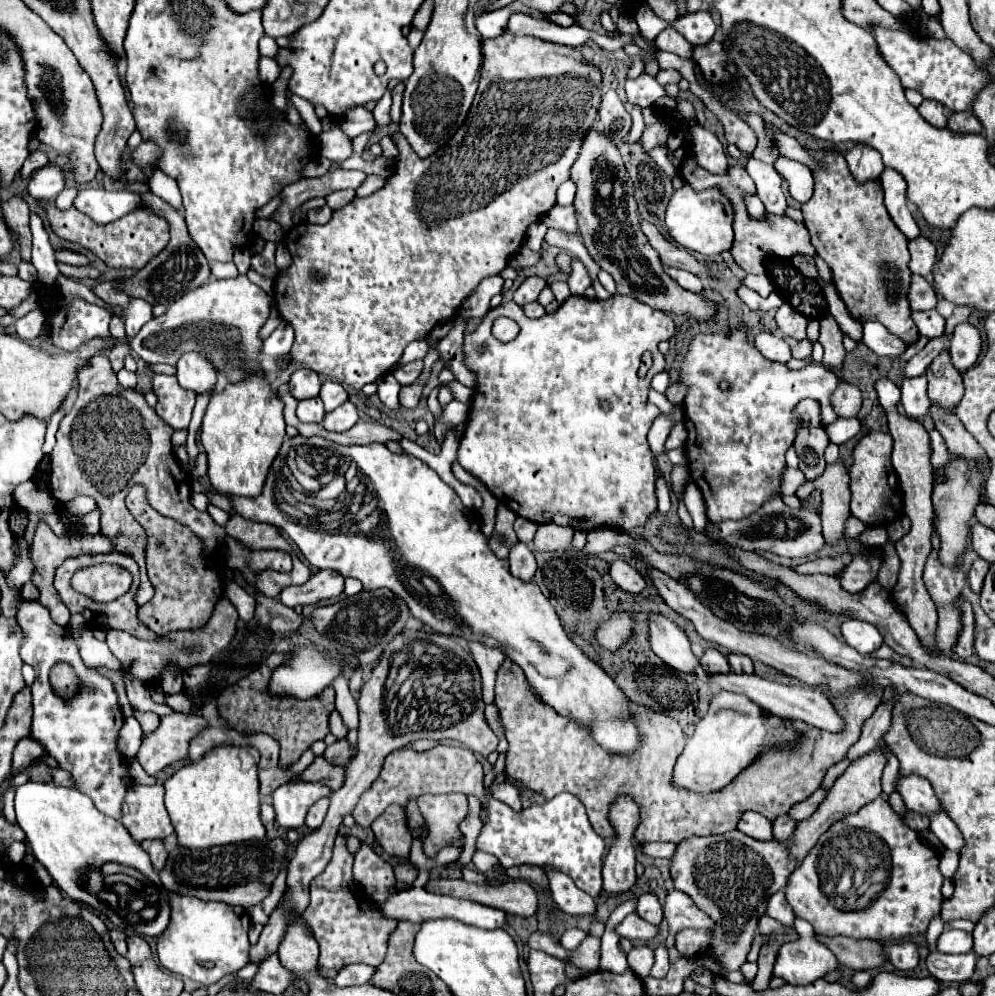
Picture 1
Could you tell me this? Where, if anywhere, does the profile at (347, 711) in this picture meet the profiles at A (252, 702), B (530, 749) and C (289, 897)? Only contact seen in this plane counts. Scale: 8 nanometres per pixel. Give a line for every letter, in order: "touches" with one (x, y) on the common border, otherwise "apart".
A: touches (335, 696)
B: apart
C: touches (357, 711)

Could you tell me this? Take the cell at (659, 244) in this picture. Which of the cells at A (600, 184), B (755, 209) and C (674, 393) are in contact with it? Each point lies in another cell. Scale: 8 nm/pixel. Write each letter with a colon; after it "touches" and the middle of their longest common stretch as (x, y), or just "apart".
A: touches (649, 244)
B: apart
C: apart

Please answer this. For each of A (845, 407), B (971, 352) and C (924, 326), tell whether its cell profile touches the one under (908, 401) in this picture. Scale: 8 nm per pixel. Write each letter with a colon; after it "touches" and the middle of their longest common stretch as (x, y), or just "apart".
A: apart
B: apart
C: apart

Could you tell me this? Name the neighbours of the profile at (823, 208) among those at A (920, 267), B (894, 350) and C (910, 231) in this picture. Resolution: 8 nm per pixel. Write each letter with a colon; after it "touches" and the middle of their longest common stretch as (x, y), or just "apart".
A: touches (909, 258)
B: touches (887, 330)
C: touches (888, 213)

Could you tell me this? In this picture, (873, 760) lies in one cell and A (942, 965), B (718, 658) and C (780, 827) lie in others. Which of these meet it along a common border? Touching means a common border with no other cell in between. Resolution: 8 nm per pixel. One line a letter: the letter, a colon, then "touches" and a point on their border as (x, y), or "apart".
A: apart
B: apart
C: touches (794, 831)

